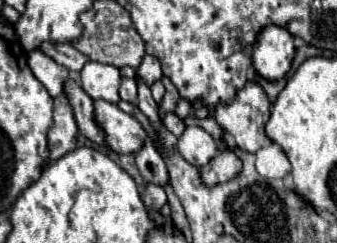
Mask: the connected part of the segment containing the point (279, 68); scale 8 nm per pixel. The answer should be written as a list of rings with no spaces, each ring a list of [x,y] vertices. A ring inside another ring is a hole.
[[[266,26],[252,52],[252,66],[266,80],[280,80],[292,66],[294,58],[292,34],[280,26]]]

